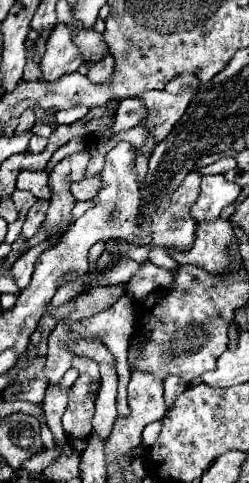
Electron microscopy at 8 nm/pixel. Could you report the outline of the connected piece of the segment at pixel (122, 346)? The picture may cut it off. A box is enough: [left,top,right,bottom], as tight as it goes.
[73,295,135,416]

